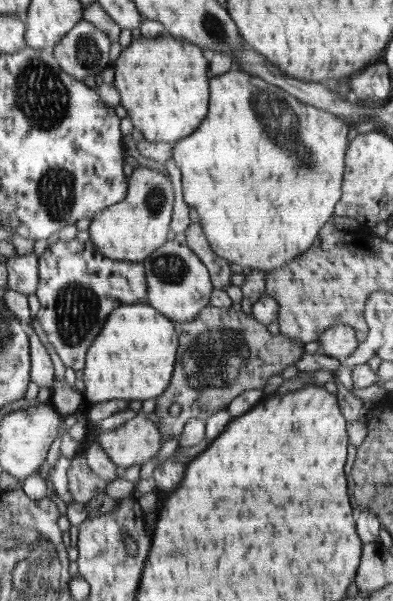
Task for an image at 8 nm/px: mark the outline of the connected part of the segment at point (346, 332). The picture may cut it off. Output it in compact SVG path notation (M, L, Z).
M348 325L330 327L320 334L317 339L319 343L318 353L323 353L328 357L343 360L354 353L358 347L354 328Z

